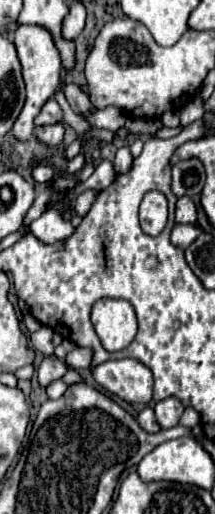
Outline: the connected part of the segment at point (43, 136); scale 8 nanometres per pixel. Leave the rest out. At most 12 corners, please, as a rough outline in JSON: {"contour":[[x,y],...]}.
{"contour":[[63,125],[37,127],[35,137],[45,147],[63,141]]}

